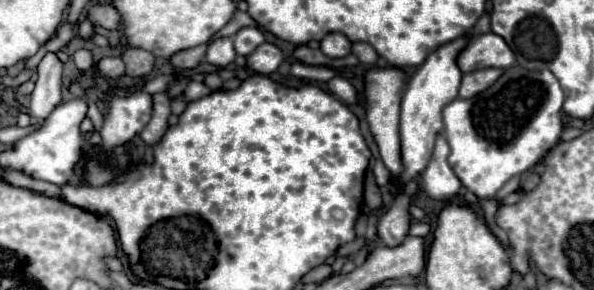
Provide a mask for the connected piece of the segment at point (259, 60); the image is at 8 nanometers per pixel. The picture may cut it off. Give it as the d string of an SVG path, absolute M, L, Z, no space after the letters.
M264 42L264 44L260 44L260 46L248 56L248 66L250 66L254 72L258 72L258 74L268 76L268 74L272 74L272 72L278 70L278 66L282 64L282 60L284 60L282 50L280 50L278 46L274 46L274 44Z

